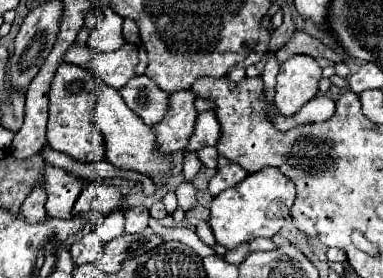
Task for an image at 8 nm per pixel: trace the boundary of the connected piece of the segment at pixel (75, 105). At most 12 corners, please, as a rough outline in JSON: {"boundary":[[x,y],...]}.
{"boundary":[[64,63],[50,87],[48,143],[106,159],[100,79]]}

